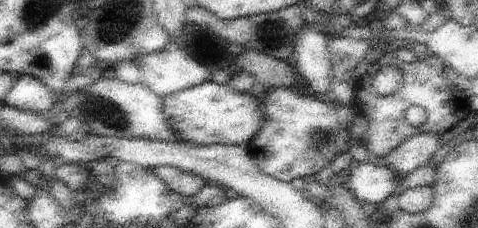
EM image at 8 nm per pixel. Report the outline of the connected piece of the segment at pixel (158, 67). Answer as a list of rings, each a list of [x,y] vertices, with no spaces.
[[[176,47],[150,55],[140,55],[138,59],[134,59],[134,65],[140,67],[142,85],[146,85],[162,99],[188,91],[212,79],[204,65],[200,65],[188,53]]]

